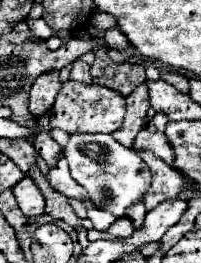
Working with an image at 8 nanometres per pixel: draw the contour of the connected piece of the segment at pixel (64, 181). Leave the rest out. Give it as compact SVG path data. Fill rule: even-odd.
M60 156L56 168L50 168L50 174L48 174L48 182L54 190L62 192L64 196L70 196L70 198L78 198L78 200L90 200L88 192L76 182L72 180L68 168L66 168L66 160L64 156Z

